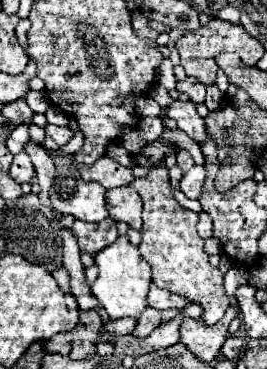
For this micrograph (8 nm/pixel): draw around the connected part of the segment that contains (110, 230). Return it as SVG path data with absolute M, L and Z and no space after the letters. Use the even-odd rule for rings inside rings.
M105 218L103 222L97 222L97 224L75 220L71 228L79 242L81 252L87 252L91 256L95 256L99 250L111 246L119 236L117 220L113 220L113 218Z

